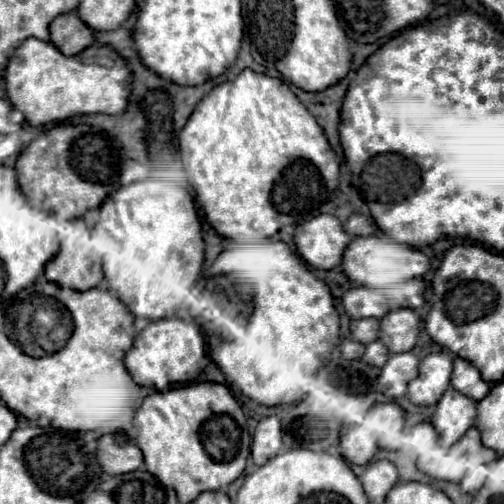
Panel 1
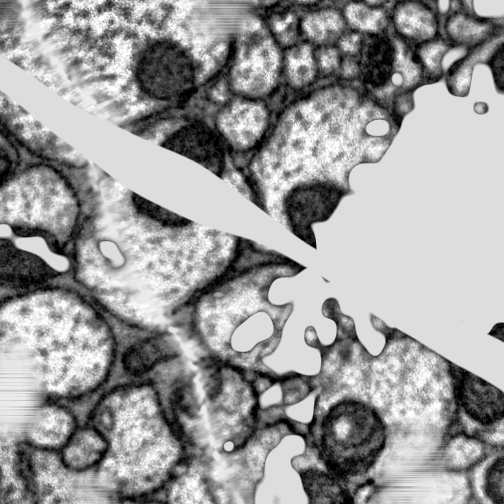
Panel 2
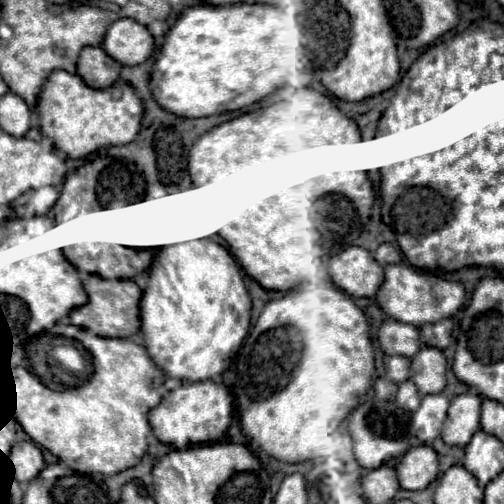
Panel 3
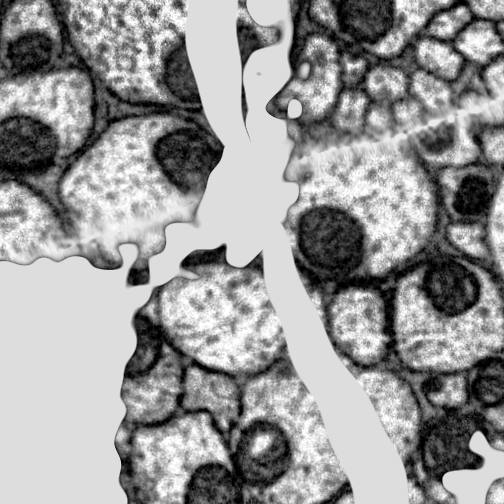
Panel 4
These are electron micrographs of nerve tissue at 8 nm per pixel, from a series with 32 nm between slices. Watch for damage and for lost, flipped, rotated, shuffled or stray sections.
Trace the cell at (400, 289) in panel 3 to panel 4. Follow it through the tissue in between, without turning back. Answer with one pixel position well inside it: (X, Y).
(312, 86)

